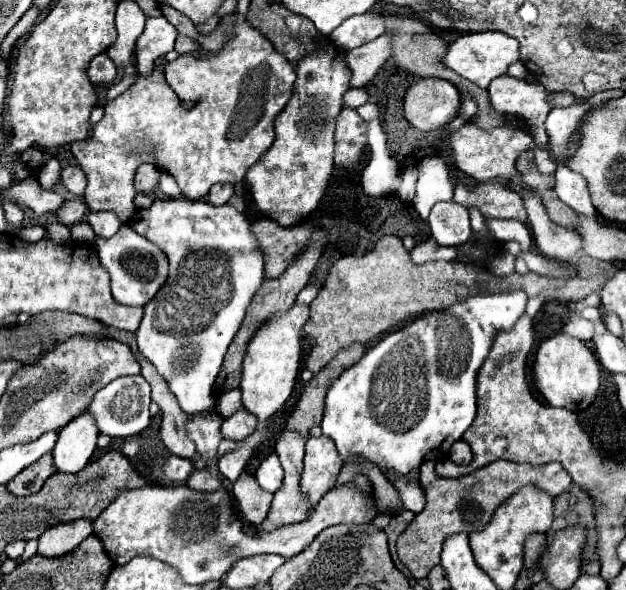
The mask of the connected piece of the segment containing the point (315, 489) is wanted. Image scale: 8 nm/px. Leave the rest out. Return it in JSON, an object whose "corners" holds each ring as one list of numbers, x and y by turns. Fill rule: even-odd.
{"corners":[[312,436,312,440,306,442,306,458,300,486,304,494,308,494,312,504,318,504,318,500,334,488,340,468,342,460,336,452,334,442,328,436]]}

